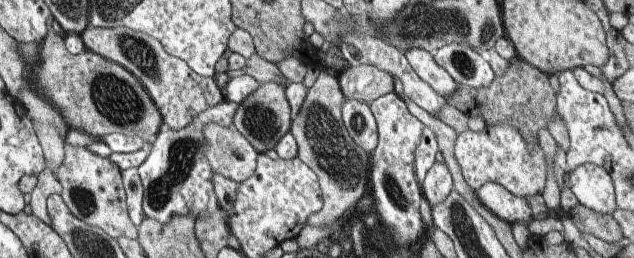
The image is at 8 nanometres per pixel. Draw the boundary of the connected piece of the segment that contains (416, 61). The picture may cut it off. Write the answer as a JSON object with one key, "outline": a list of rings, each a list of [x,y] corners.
{"outline":[[[411,48],[405,51],[404,54],[415,73],[441,97],[445,98],[447,94],[459,87],[449,73],[435,61],[434,53],[429,53],[423,48]]]}

